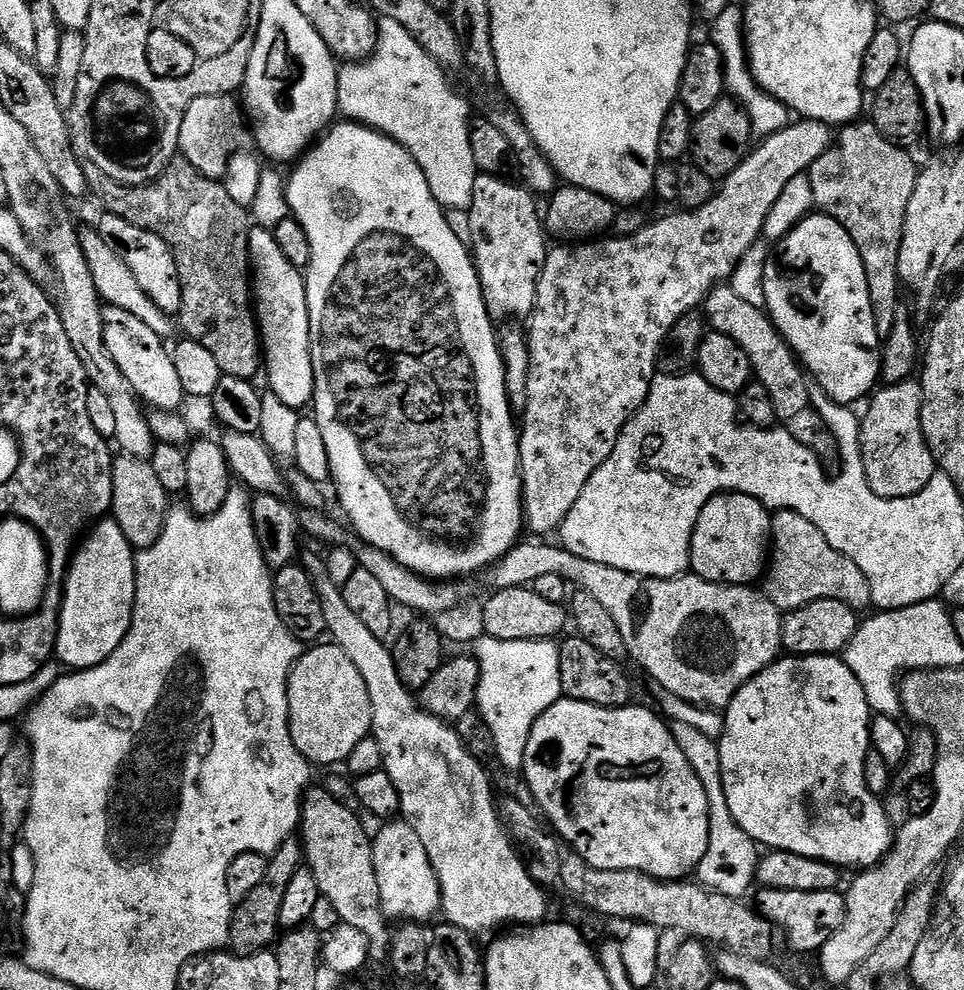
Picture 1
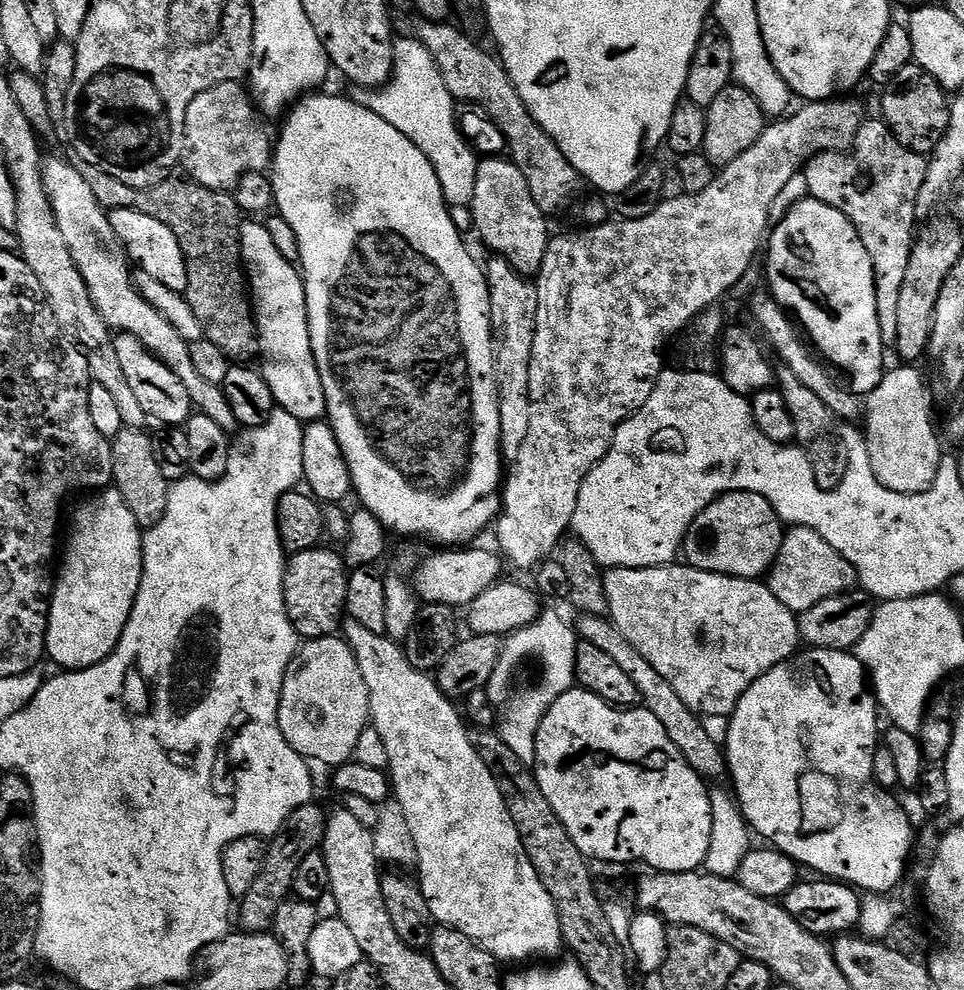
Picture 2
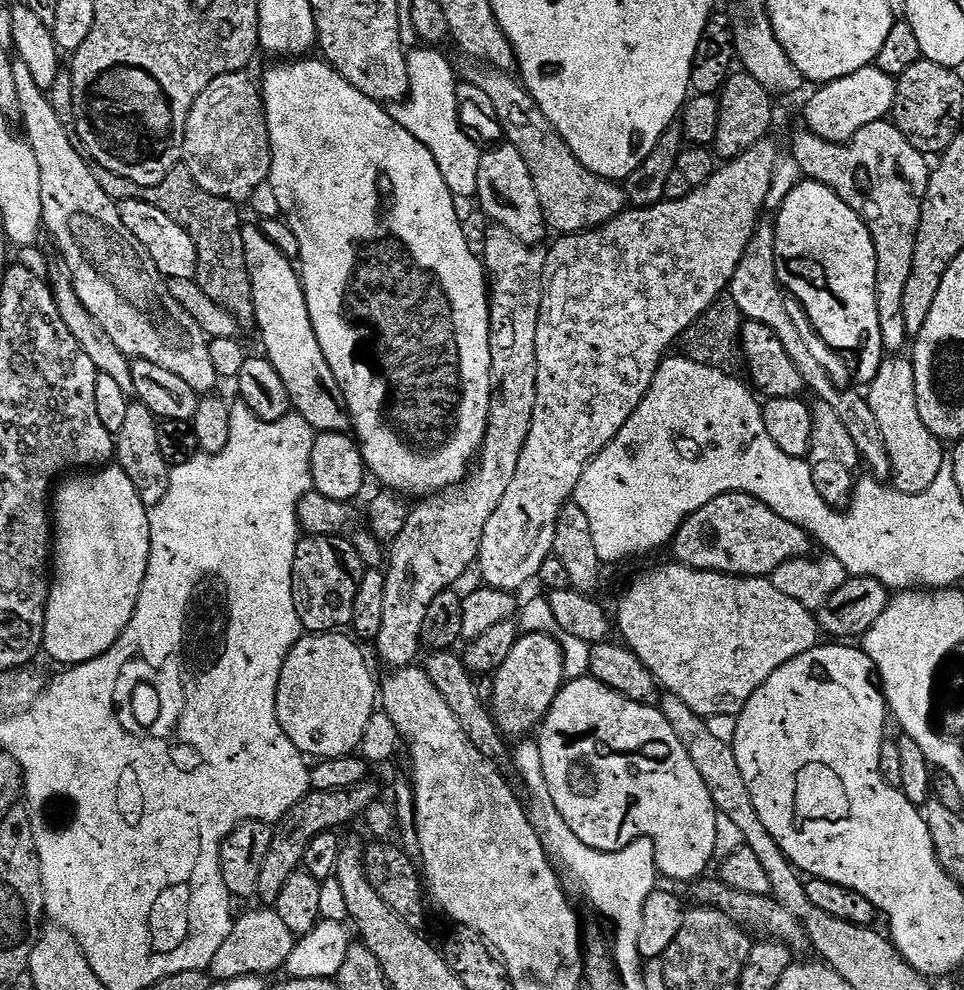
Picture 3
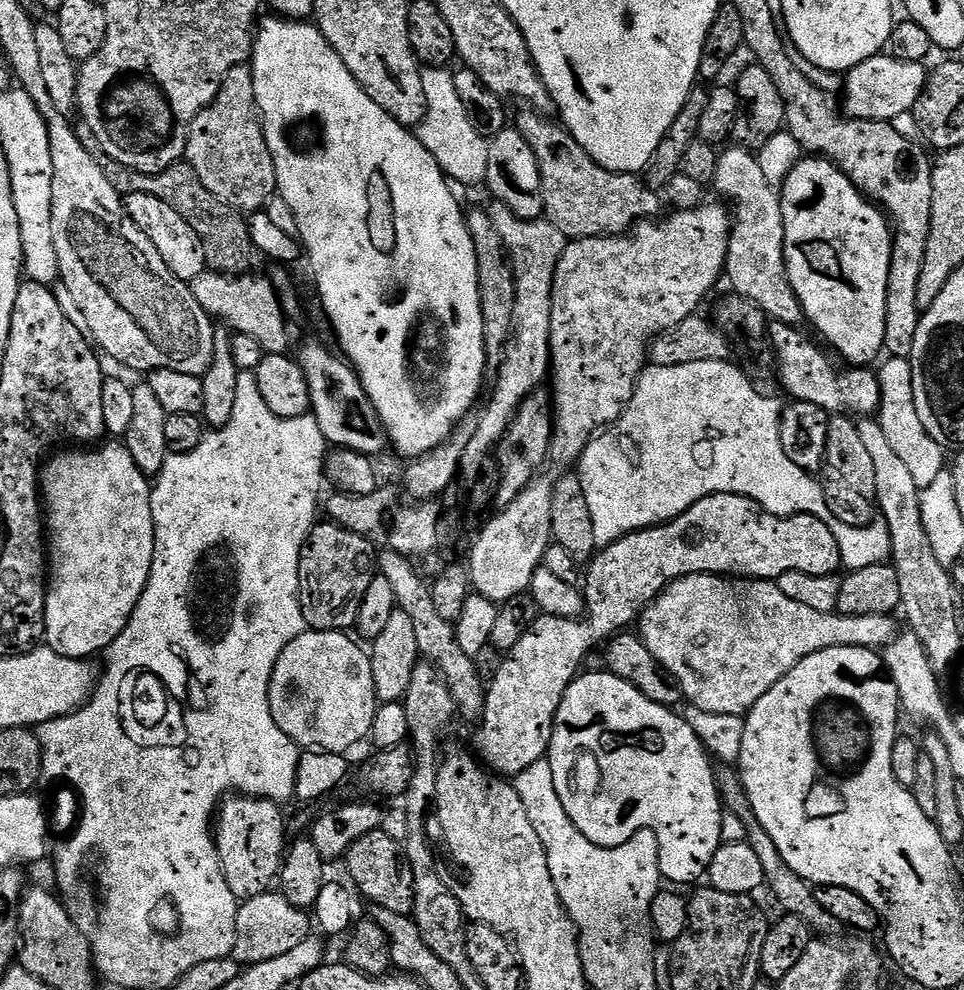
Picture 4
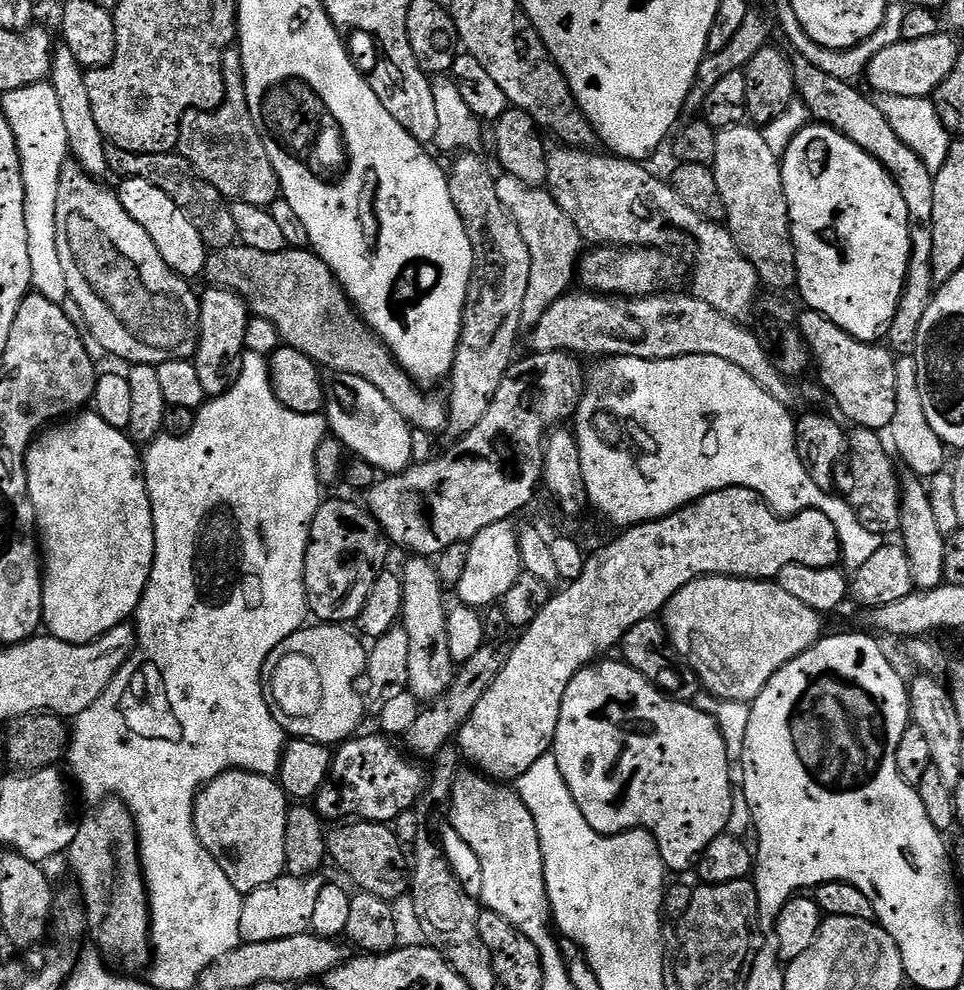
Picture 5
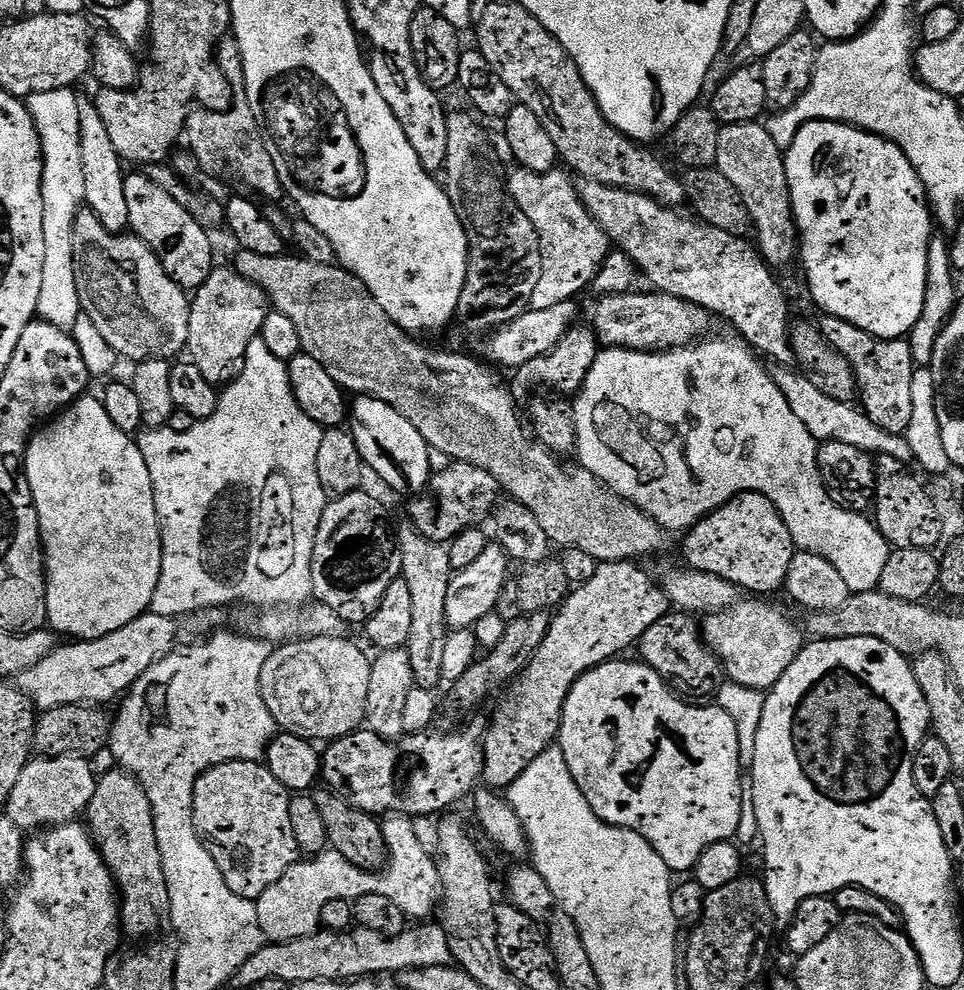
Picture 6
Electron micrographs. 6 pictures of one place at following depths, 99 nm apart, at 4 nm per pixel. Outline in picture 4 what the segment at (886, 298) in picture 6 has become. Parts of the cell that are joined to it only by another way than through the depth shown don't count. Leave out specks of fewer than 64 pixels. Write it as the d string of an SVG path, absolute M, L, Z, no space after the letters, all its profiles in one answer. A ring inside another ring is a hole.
M809 155L800 159L796 166L790 170L782 191L780 192L780 205L782 206L782 218L784 219L784 257L786 258L786 270L790 278L790 286L794 286L794 294L798 294L800 304L804 307L807 323L813 324L852 366L868 366L876 355L884 352L884 335L886 334L886 294L888 293L888 275L890 274L890 262L892 261L892 237L893 229L890 221L883 211L864 193L859 192L850 182L850 178L839 166L818 156Z

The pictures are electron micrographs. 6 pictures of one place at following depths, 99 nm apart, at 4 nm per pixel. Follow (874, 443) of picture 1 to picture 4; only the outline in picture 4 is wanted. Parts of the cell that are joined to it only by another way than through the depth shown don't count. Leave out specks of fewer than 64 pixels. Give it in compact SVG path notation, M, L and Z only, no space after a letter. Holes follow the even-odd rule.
M894 356L885 359L885 361L885 364L878 368L880 378L878 419L882 430L886 433L887 440L890 441L890 446L897 452L900 461L909 468L911 476L914 477L914 482L922 490L926 486L930 486L930 482L934 482L934 478L938 478L938 474L946 471L946 464L944 464L946 452L938 442L934 442L934 438L930 438L930 434L926 434L926 426L922 426L922 418L918 418L918 406L914 406L914 374L912 373L911 359Z

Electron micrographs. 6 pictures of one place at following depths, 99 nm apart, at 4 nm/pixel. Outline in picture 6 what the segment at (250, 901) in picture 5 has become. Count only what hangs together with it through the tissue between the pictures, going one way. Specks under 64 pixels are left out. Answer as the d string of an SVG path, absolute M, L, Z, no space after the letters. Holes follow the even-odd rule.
M403 814L385 815L382 829L388 859L379 870L354 866L346 862L342 854L331 850L301 859L290 866L290 870L286 870L286 874L282 874L282 878L278 878L278 882L274 882L274 886L270 886L254 902L258 926L265 941L277 944L308 936L321 927L323 906L329 905L335 899L355 902L369 894L390 898L390 902L394 902L394 906L398 906L398 910L406 918L412 919L413 916L413 921L427 921L431 917L428 915L437 911L442 900L433 853L427 852L422 842L418 842L412 820Z

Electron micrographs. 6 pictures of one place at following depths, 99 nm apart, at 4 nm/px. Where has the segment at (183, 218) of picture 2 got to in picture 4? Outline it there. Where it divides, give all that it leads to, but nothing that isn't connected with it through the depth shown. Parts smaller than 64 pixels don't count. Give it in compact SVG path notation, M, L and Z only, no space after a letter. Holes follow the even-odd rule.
M101 155L99 157L102 174L110 178L110 186L121 194L141 192L150 194L154 198L162 198L166 206L178 210L186 222L194 229L194 234L202 238L202 250L206 250L206 262L213 272L220 272L223 276L243 276L249 271L248 263L254 257L252 239L248 233L247 219L235 208L222 202L222 198L214 198L206 186L202 186L202 178L194 174L194 170L187 162L172 164L164 172L158 174L142 174L114 162L114 158Z

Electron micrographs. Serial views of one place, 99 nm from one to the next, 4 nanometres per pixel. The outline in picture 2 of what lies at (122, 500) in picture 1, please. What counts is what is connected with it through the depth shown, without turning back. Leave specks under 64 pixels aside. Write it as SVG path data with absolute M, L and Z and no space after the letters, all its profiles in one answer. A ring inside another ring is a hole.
M125 428L112 442L112 484L115 491L126 498L126 506L130 506L130 514L140 523L141 529L147 530L162 522L162 514L166 514L168 489L170 482L158 467L154 458L152 436L138 428Z

